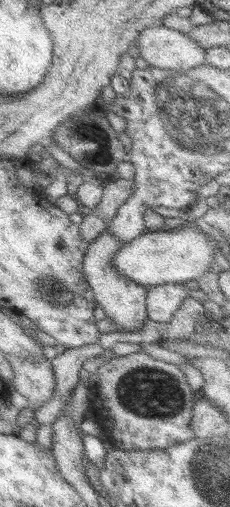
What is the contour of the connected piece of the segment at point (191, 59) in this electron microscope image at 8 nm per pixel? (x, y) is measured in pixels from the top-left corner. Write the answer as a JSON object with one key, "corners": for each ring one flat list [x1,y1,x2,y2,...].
{"corners":[[146,27,133,42,147,66,161,70,182,71,199,68,204,62,204,48,186,34,164,28]]}

